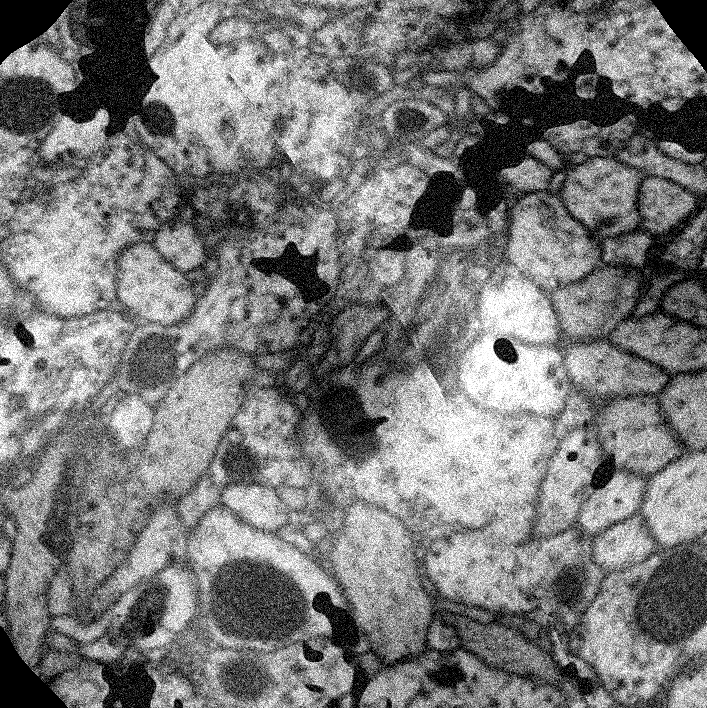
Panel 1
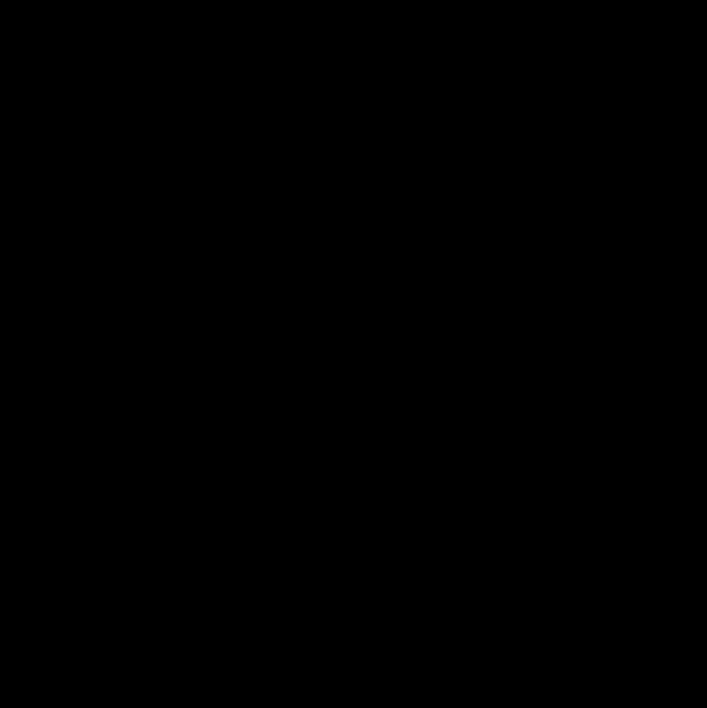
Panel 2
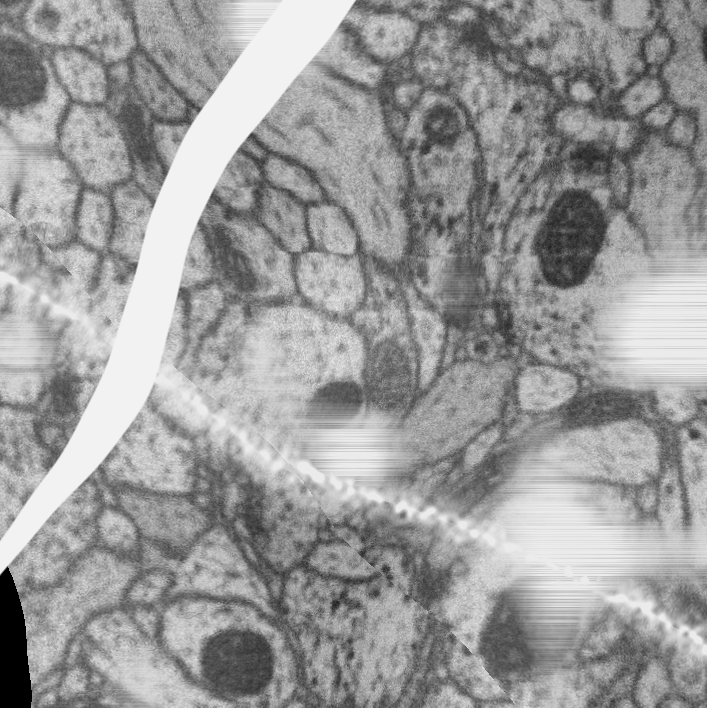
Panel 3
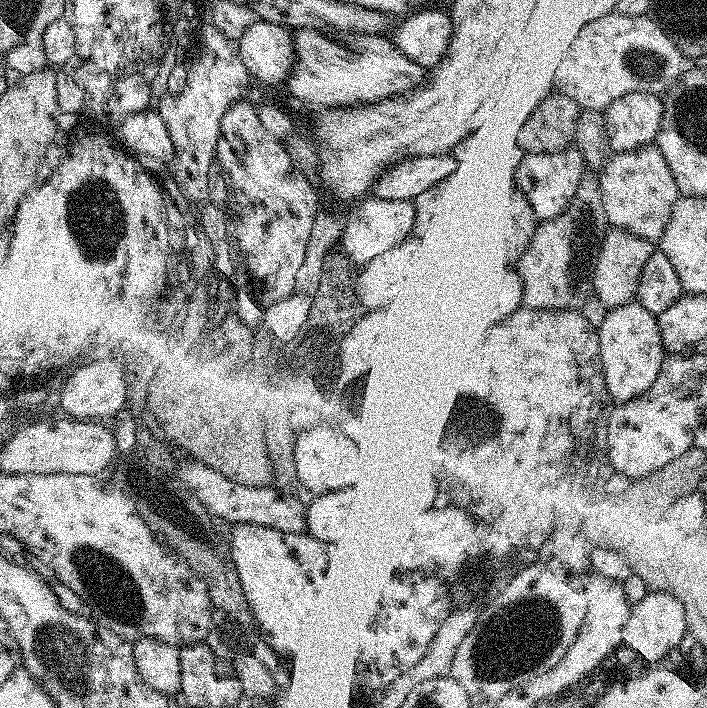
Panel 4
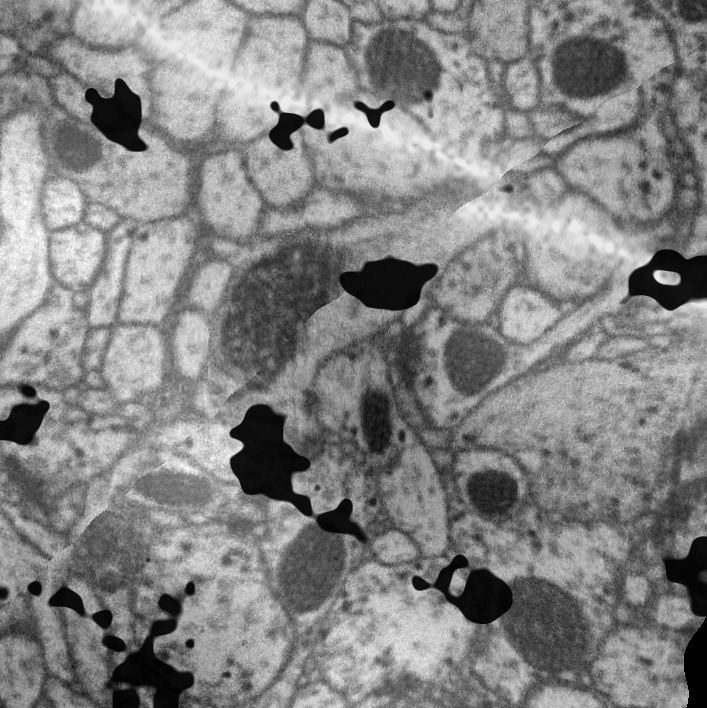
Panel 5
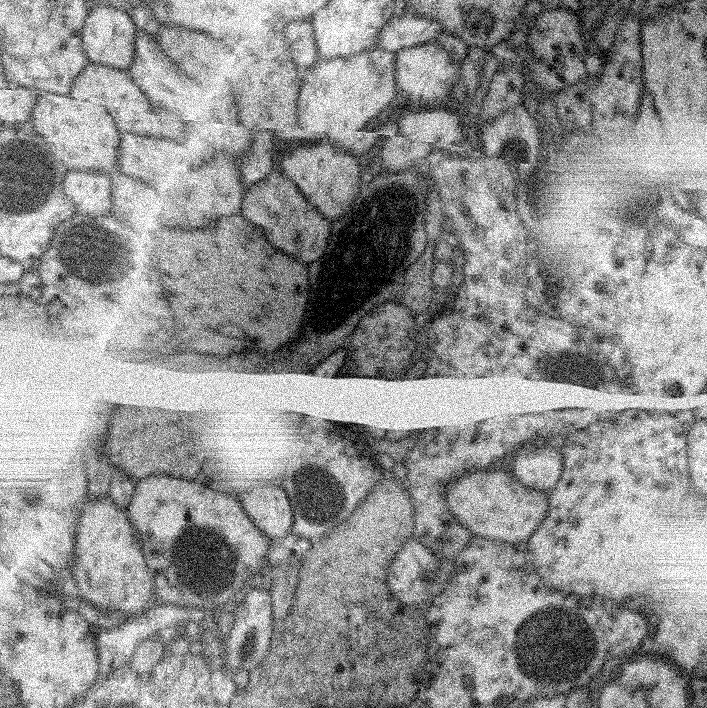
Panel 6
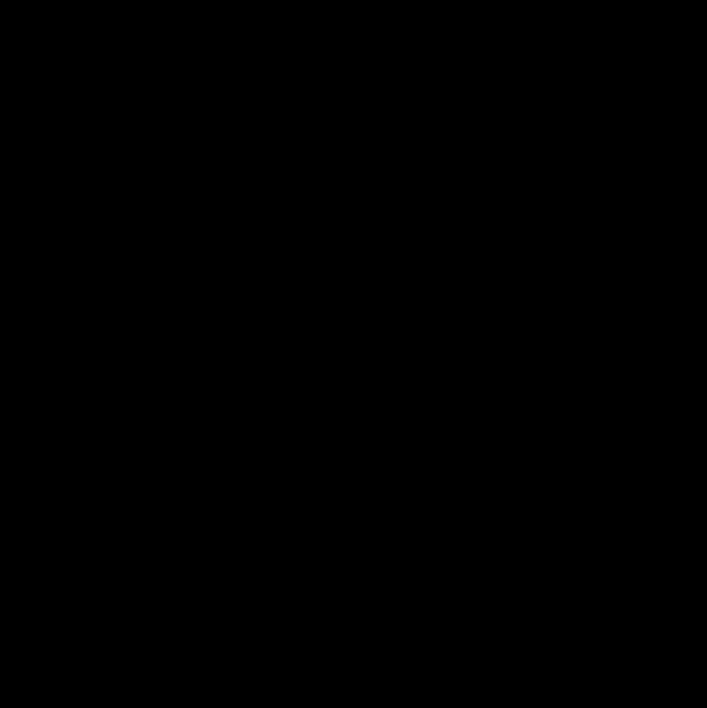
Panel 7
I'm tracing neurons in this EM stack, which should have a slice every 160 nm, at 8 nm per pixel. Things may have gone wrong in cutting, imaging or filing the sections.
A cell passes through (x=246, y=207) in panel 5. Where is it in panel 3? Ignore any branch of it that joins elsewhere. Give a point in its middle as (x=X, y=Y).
(x=329, y=228)

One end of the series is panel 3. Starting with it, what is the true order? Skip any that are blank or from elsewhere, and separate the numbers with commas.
3, 4, 1, 6, 5

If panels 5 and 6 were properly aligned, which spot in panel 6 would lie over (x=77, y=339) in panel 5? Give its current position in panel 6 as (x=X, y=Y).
(x=437, y=20)

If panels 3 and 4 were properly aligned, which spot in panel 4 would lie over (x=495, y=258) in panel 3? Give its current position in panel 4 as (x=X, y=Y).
(x=173, y=242)

